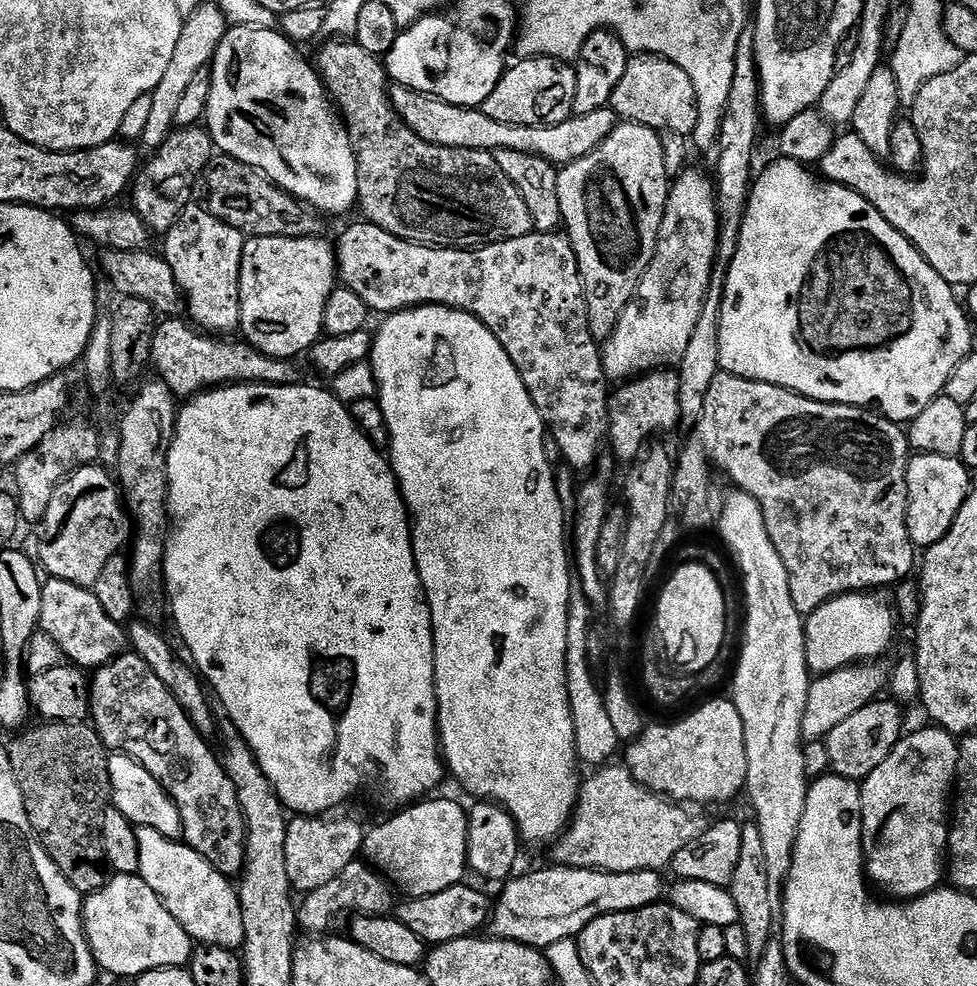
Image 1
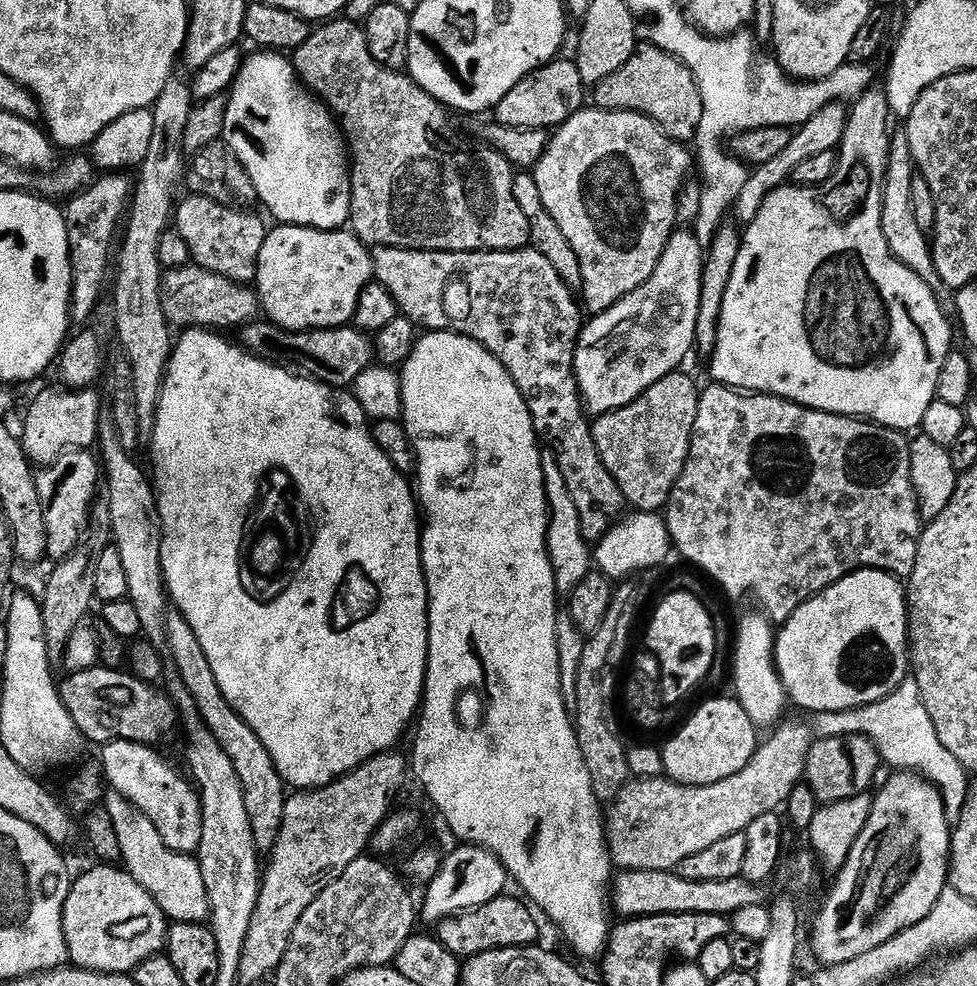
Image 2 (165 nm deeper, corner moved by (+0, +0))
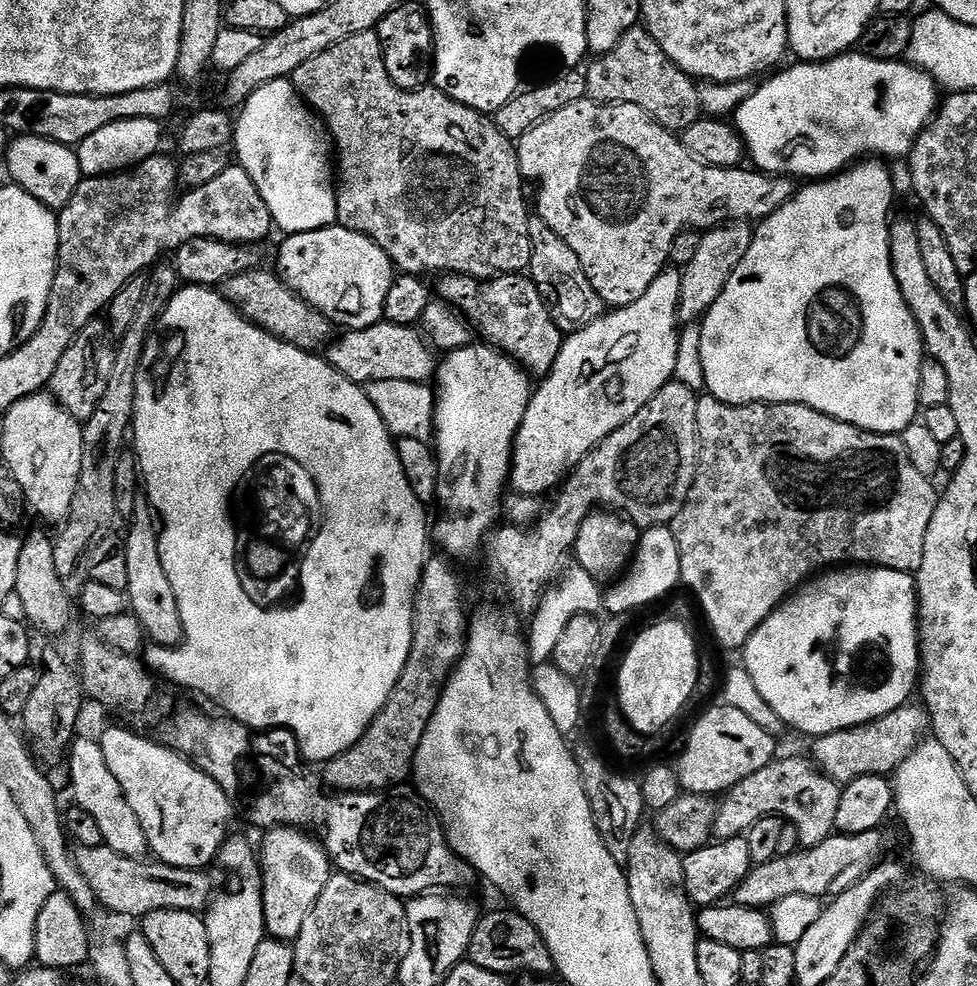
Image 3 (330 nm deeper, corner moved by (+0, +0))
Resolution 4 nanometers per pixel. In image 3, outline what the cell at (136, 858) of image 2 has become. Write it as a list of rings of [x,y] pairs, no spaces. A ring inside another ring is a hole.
[[[73,739],[70,755],[67,757],[68,776],[72,779],[72,796],[75,807],[86,810],[94,822],[98,822],[98,830],[102,830],[103,847],[114,850],[123,856],[144,858],[149,855],[148,839],[142,830],[142,822],[138,822],[138,814],[130,810],[130,802],[126,802],[126,794],[122,786],[118,786],[118,778],[110,774],[110,766],[106,766],[106,754],[102,754],[99,743],[95,739]]]

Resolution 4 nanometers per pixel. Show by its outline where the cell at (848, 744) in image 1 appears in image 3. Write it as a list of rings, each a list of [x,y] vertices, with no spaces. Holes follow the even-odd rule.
[[[777,758],[762,770],[758,770],[758,774],[750,774],[750,778],[738,782],[726,793],[721,799],[724,801],[719,801],[712,830],[719,839],[725,840],[745,835],[752,829],[754,822],[762,818],[779,816],[791,827],[792,824],[796,827],[798,840],[801,843],[799,845],[803,849],[813,848],[836,832],[841,791],[841,785],[825,776],[811,759]]]

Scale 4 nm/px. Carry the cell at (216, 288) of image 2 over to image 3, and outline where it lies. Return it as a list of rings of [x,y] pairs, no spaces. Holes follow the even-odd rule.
[[[263,267],[253,268],[250,272],[230,278],[222,286],[224,299],[251,324],[257,324],[263,332],[269,332],[274,338],[290,346],[313,354],[327,349],[334,339],[332,321],[326,319],[318,310],[314,310],[310,302],[294,294],[294,290],[283,284],[275,271],[264,271]]]

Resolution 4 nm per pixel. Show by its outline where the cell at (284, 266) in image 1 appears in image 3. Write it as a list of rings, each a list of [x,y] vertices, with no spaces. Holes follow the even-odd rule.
[[[333,226],[283,237],[276,256],[275,271],[280,281],[298,294],[333,325],[357,332],[384,320],[386,294],[394,279],[392,259],[382,246],[361,232]]]

